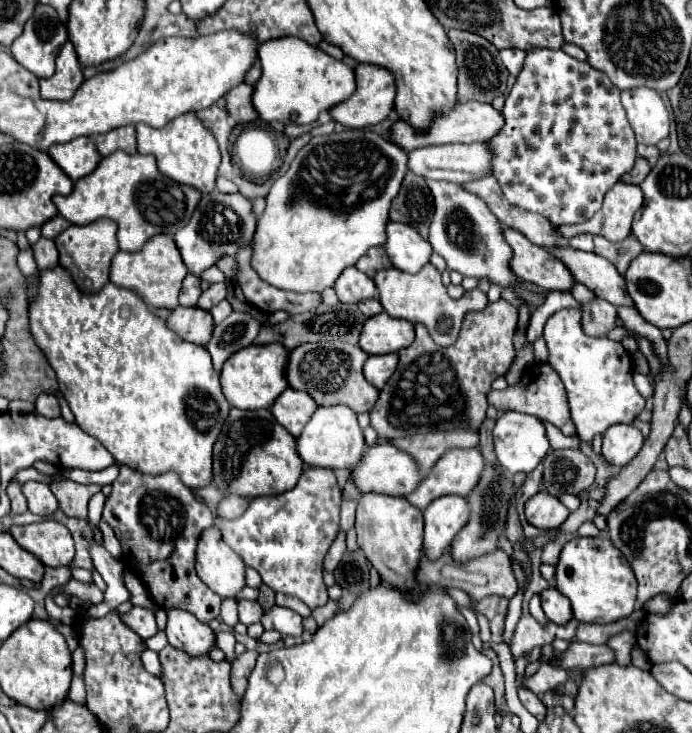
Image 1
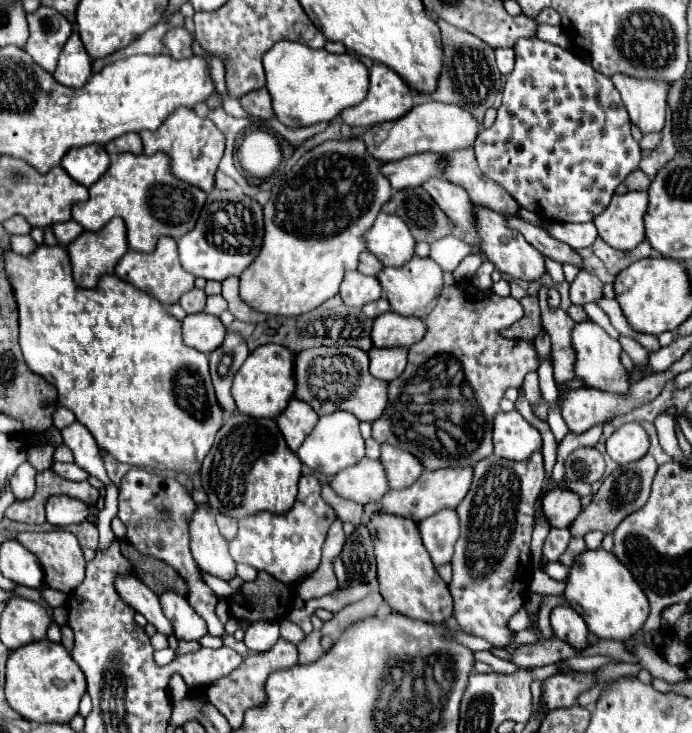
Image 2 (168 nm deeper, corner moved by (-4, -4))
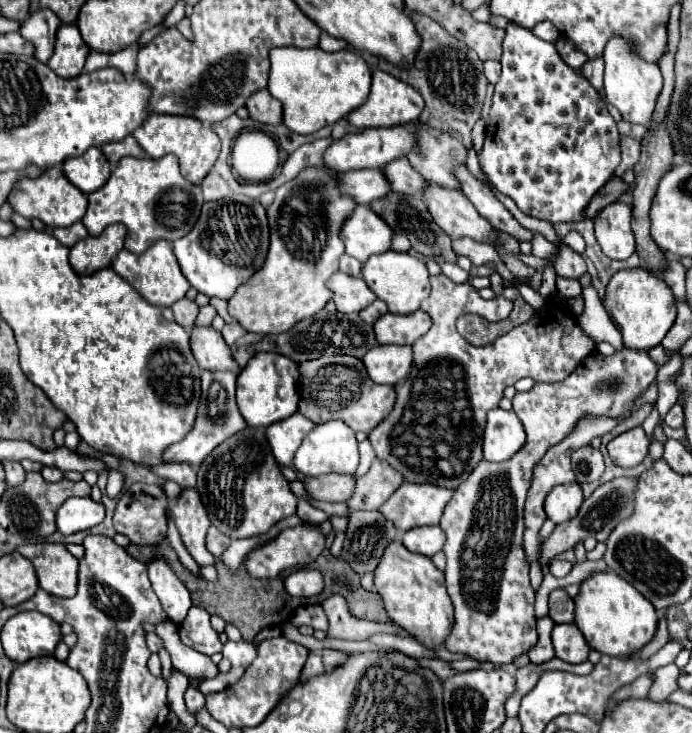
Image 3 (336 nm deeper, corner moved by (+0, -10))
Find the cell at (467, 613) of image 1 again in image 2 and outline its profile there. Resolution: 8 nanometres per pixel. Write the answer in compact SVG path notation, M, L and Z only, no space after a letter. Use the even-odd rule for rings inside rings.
M445 508L443 512L437 512L435 516L429 516L419 522L423 544L429 552L435 568L445 566L451 562L453 546L459 538L459 516L451 508Z

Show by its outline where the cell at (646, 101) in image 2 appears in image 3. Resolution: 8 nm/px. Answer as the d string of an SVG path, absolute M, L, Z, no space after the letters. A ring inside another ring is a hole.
M611 38L611 42L607 42L605 46L603 58L605 58L605 96L607 100L615 104L623 120L647 126L653 116L657 96L663 88L663 78L661 78L661 70L657 62L647 62L639 58L627 38Z

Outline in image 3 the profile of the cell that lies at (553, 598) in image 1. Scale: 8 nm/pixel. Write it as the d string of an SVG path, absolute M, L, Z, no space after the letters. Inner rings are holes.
M557 624L553 628L555 656L569 664L581 664L587 660L589 646L575 624Z

